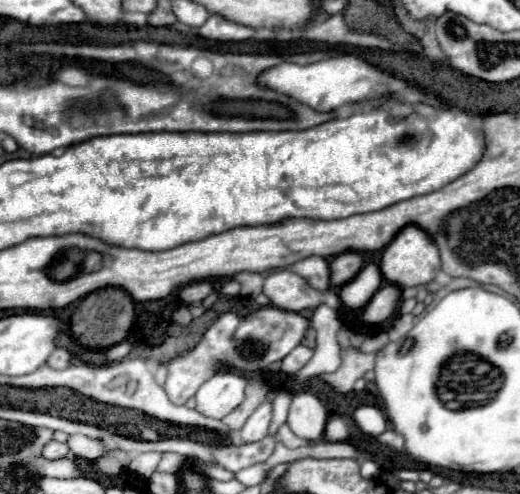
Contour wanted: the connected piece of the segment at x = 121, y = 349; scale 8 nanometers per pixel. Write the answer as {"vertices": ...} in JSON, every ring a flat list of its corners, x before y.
{"vertices":[[123,341,123,343,117,343,117,345,109,347,109,349,105,349,103,355,105,355,105,361,111,363,111,361,121,361,129,351,131,351,131,343]]}

